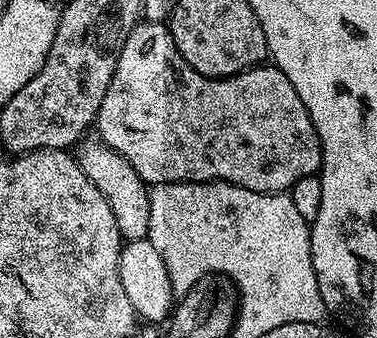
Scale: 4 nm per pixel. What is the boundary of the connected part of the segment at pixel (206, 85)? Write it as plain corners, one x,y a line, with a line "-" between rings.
140,22
132,30
132,34
128,34
128,42
124,42
124,50
120,50
120,58
116,62
116,70
112,74
112,82
108,82
108,94
104,94
104,102
100,102
100,110
96,121
96,135
99,140
103,140
109,148
116,150
116,154
120,154
132,166
132,170
136,170
136,174
140,174
140,178
145,180
147,185
155,184
171,184
172,182
204,182
205,180
226,180
229,184
236,186
244,186
248,190
256,190
257,192
286,192
296,182
300,182
300,178
308,178
309,176
319,175
322,166
322,143
316,134
316,130
312,126
312,118
308,114
308,110
304,106
304,102
300,102
300,94
296,94
296,90
292,86
292,82
288,82
288,78
280,69
273,66
255,66
246,68
240,74
235,76
205,76
196,70
192,70
192,66
188,66
188,62
184,62
184,58
180,54
180,50
176,50
174,39
166,24
148,24

